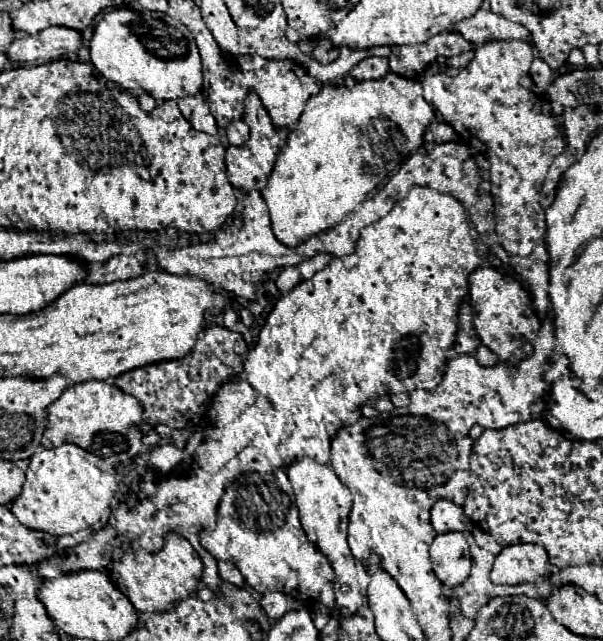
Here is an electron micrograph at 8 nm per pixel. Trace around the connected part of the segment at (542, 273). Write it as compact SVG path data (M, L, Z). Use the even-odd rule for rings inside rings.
M487 42L481 48L477 48L475 58L457 70L457 74L451 78L443 72L431 74L431 80L427 76L429 94L427 100L435 106L435 110L441 114L441 118L469 144L475 152L479 152L489 162L489 178L491 178L491 196L495 200L495 230L501 238L501 246L505 250L507 262L511 264L515 276L519 280L529 282L533 298L547 306L547 252L545 252L545 218L539 208L539 190L543 186L543 180L547 176L547 168L551 166L553 158L563 152L565 142L547 142L557 136L551 108L553 102L547 98L547 92L543 88L537 88L533 80L529 78L529 64L533 60L533 46L527 46L527 42Z

